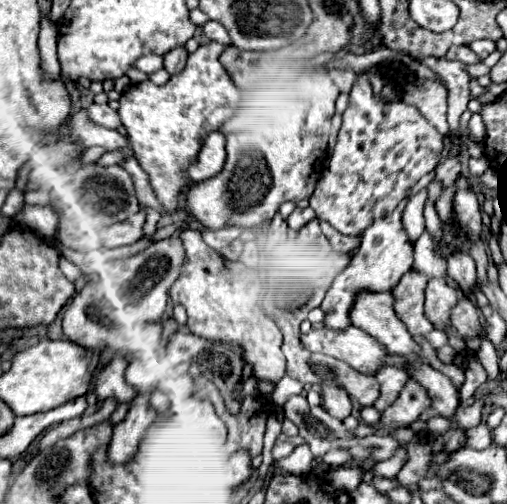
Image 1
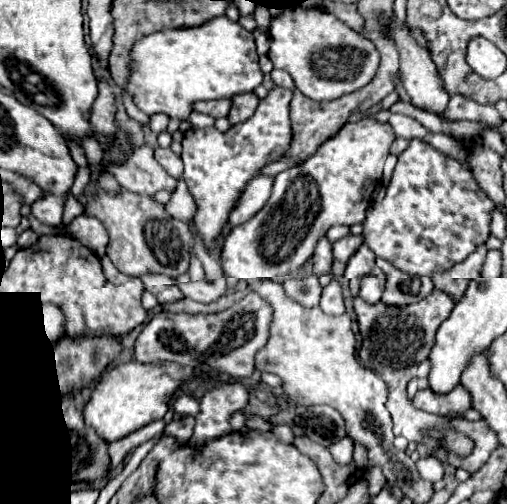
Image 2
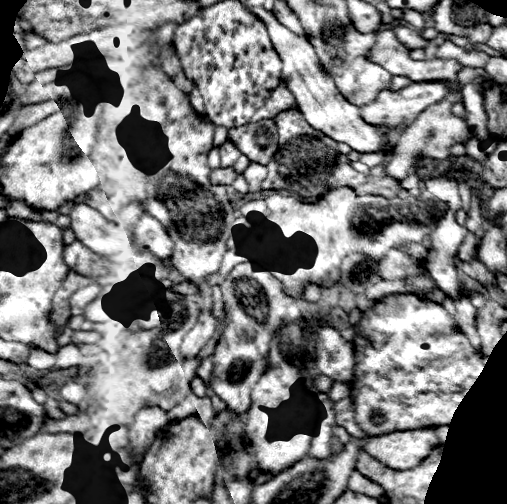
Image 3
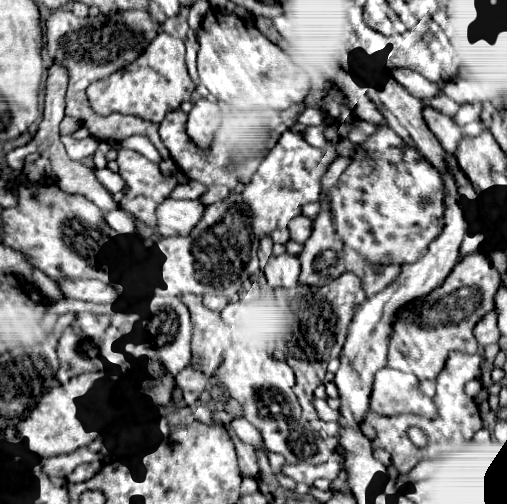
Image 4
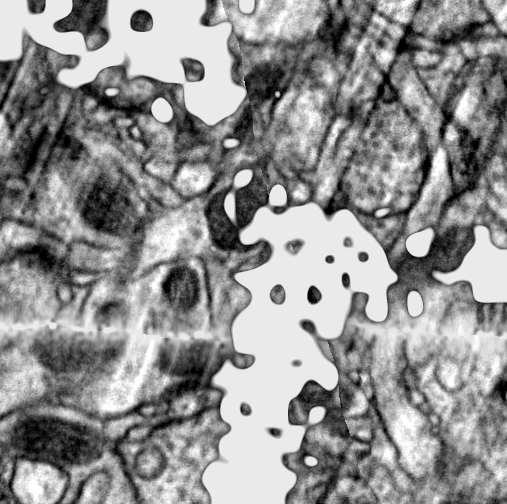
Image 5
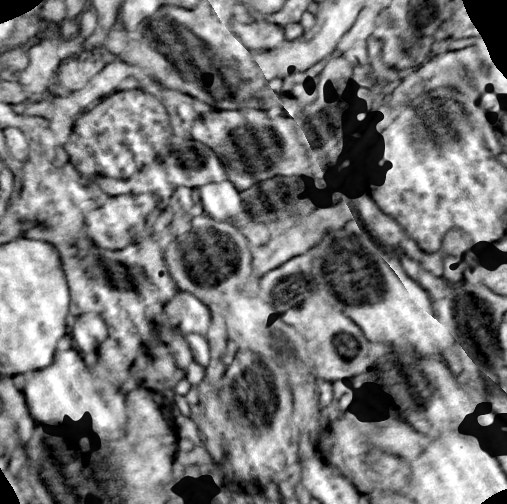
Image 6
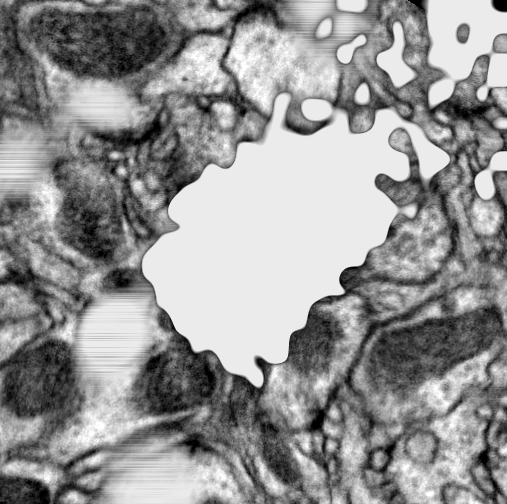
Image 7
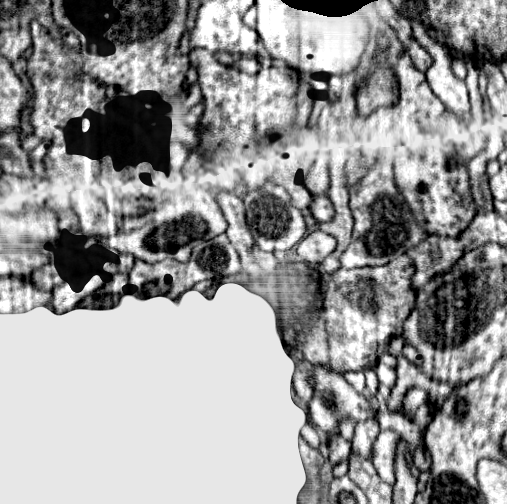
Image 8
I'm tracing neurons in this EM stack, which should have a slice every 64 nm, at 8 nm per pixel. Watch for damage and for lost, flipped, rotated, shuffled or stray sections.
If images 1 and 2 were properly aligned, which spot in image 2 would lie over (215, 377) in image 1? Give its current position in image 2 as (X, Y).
(316, 435)

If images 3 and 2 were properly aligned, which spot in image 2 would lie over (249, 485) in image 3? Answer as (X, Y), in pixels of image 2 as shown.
(78, 399)

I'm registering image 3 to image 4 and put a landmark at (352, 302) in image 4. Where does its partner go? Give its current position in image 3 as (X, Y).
(298, 118)

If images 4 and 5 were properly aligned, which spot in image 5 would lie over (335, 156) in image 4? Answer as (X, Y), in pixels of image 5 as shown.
(334, 118)

